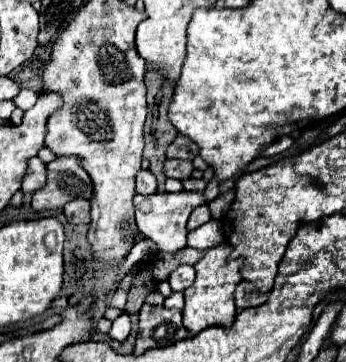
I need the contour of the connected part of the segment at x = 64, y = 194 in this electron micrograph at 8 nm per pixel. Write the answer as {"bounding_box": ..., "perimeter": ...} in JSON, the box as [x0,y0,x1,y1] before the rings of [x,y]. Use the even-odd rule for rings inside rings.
{"bounding_box":[33,157,93,211],"perimeter":[[[57,157],[47,163],[47,185],[33,195],[35,211],[49,211],[65,207],[69,201],[81,197],[91,199],[93,183],[77,157]]]}

